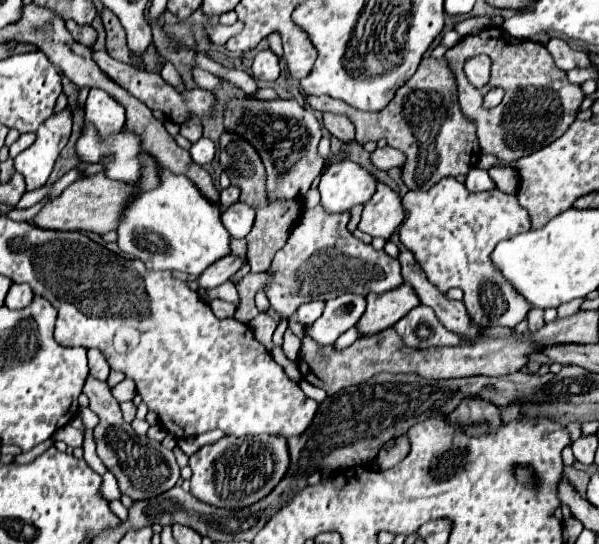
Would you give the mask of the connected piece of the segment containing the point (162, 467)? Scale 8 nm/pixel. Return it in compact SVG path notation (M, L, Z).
M88 376L82 392L90 398L90 410L96 412L100 418L98 426L94 428L98 456L104 462L104 466L108 468L108 472L112 472L116 476L120 492L130 496L132 500L146 500L146 498L154 498L154 496L160 496L162 492L170 490L180 478L180 466L174 458L174 452L162 448L160 442L150 440L148 436L140 438L130 428L130 424L124 422L120 406L116 402L116 398L112 396L106 382L100 382L100 380Z

